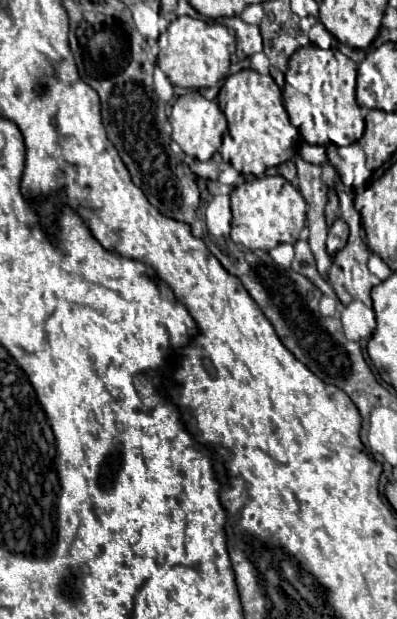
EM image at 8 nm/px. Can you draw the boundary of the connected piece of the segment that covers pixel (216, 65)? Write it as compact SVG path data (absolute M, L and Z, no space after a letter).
M177 16L169 28L159 36L157 65L171 80L173 86L181 88L211 88L229 76L231 50L235 34L219 22L207 22L191 16Z

